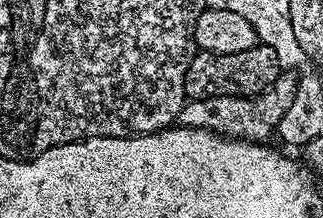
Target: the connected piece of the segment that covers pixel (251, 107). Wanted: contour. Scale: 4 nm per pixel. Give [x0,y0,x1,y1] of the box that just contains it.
[178,72,297,142]

